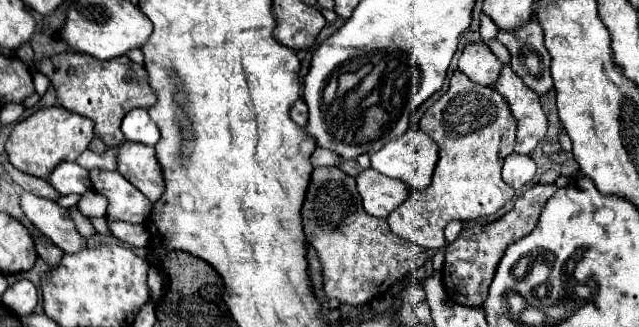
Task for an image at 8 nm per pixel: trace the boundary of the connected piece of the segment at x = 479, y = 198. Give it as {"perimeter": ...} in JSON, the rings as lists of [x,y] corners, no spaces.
{"perimeter":[[[455,71],[451,75],[449,91],[425,111],[419,125],[423,133],[427,133],[439,145],[439,161],[431,185],[423,191],[411,191],[409,197],[389,213],[387,223],[395,235],[409,239],[423,249],[443,249],[445,247],[443,229],[449,221],[473,221],[479,217],[493,215],[507,201],[513,199],[515,191],[507,187],[501,179],[501,165],[503,165],[501,159],[513,153],[515,119],[511,119],[511,111],[507,111],[507,103],[503,103],[503,97],[497,91],[493,91],[491,87],[481,87],[469,81],[461,71]]]}

